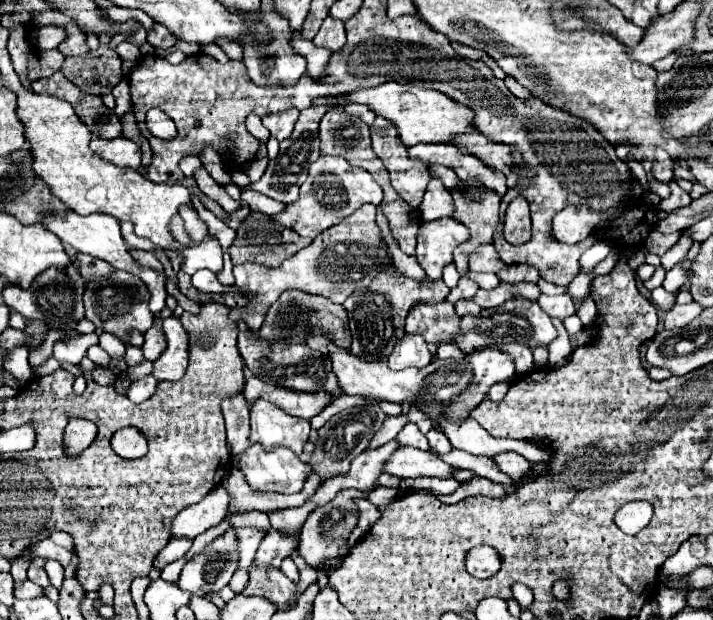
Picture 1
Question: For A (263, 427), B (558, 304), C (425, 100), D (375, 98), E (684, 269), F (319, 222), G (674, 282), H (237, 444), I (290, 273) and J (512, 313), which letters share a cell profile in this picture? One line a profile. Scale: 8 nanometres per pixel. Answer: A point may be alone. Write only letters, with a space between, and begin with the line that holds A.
A
B
C D
E G
F
H
I
J

